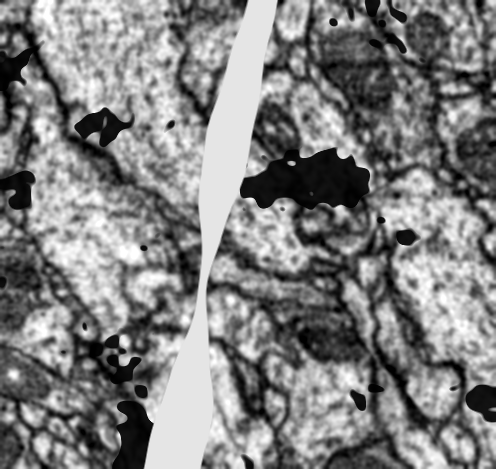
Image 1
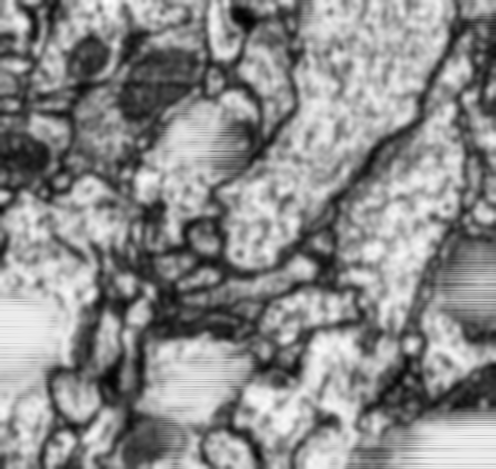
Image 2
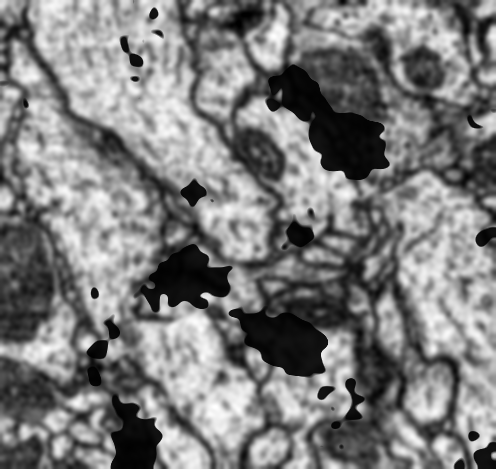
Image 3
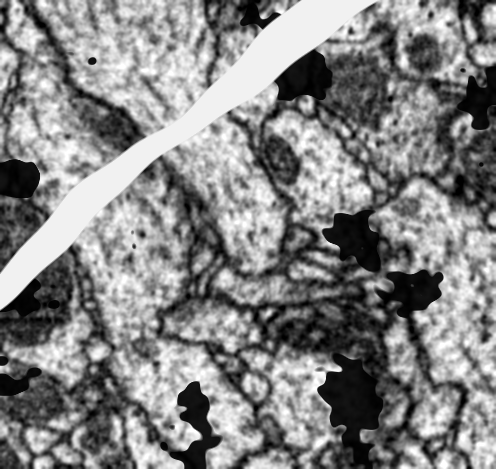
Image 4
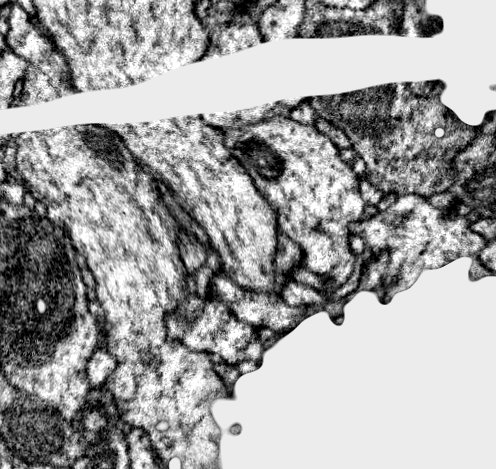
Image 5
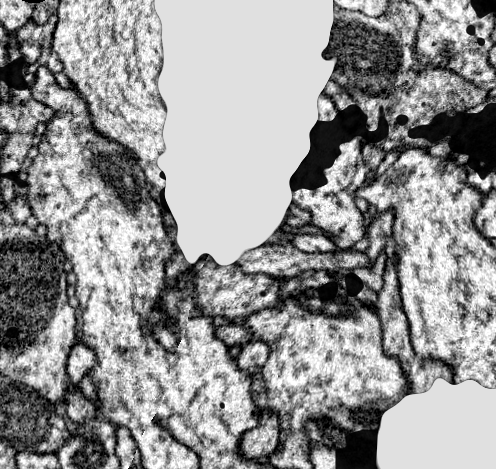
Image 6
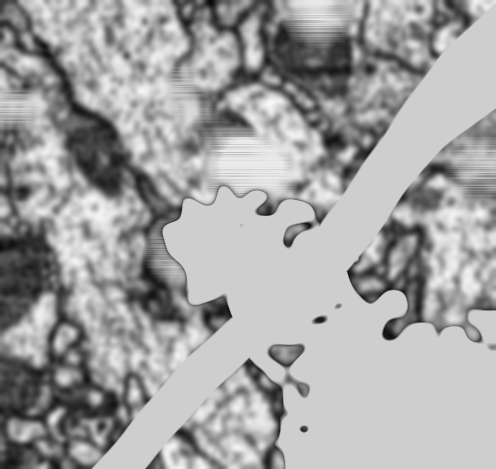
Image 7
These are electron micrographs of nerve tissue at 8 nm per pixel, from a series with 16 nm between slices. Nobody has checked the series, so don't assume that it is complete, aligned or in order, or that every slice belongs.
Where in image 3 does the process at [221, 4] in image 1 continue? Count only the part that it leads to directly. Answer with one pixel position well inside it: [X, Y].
[224, 70]

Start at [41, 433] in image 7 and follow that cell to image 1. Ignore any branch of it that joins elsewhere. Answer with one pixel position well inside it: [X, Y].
[34, 415]

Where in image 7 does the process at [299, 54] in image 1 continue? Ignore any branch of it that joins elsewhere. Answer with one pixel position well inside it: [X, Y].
[268, 76]

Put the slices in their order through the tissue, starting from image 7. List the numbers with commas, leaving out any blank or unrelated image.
7, 6, 5, 4, 3, 2, 1

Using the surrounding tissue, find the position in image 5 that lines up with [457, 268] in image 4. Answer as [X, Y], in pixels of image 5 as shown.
[430, 260]

